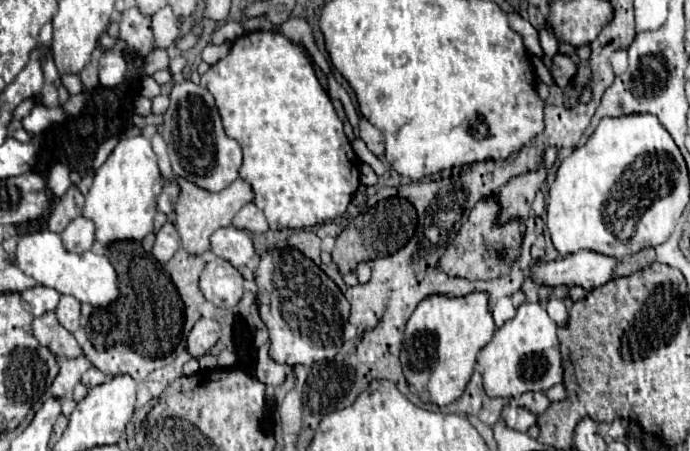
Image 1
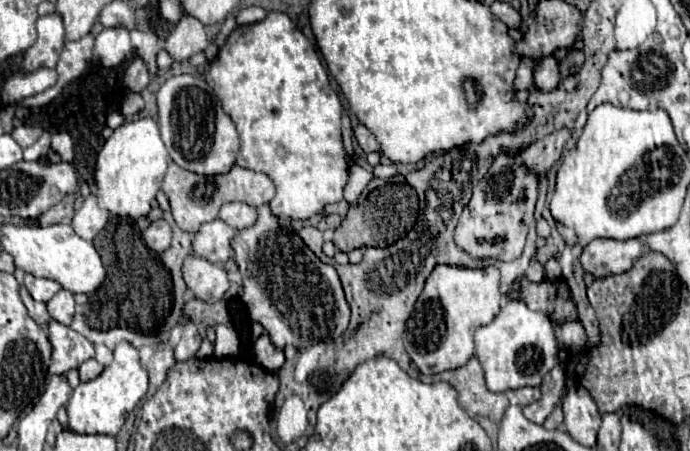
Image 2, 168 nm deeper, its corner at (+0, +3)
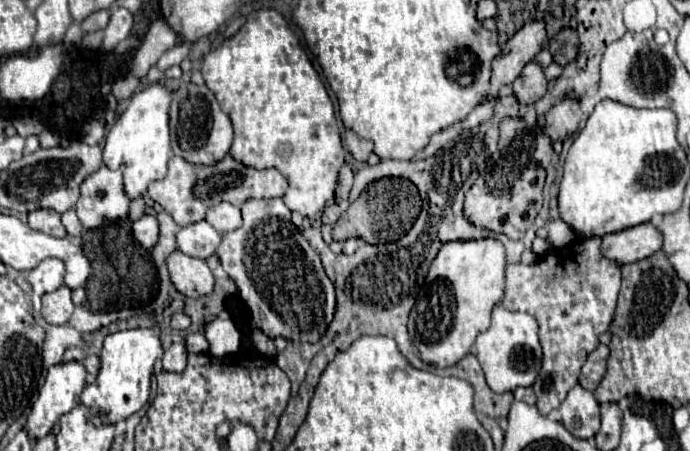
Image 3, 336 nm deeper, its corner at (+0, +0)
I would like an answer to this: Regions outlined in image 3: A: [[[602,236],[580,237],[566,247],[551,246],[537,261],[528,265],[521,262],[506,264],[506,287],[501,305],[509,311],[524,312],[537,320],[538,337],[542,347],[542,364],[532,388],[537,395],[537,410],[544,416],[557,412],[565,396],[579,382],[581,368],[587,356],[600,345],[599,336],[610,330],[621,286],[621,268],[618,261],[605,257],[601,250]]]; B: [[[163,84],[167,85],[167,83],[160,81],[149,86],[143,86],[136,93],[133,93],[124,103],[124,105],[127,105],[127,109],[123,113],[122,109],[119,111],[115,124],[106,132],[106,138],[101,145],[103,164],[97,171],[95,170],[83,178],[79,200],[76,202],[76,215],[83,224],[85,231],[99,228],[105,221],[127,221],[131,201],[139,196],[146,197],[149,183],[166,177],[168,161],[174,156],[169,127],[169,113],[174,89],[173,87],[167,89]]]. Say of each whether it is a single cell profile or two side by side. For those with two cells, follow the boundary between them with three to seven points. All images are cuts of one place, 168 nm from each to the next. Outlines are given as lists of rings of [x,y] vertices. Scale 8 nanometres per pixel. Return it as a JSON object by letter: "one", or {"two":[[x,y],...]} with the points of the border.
{"A":"one","B":{"two":[[103,164],[111,169],[120,165],[124,167],[123,188],[132,199]]}}

